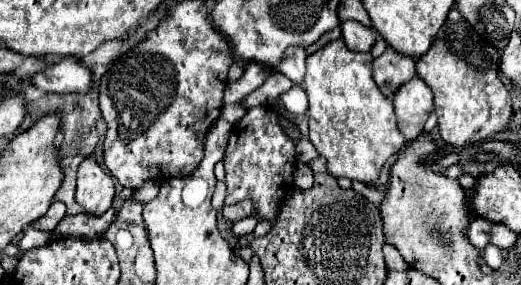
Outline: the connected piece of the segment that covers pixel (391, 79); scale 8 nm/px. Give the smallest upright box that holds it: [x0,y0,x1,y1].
[374,47,416,99]

